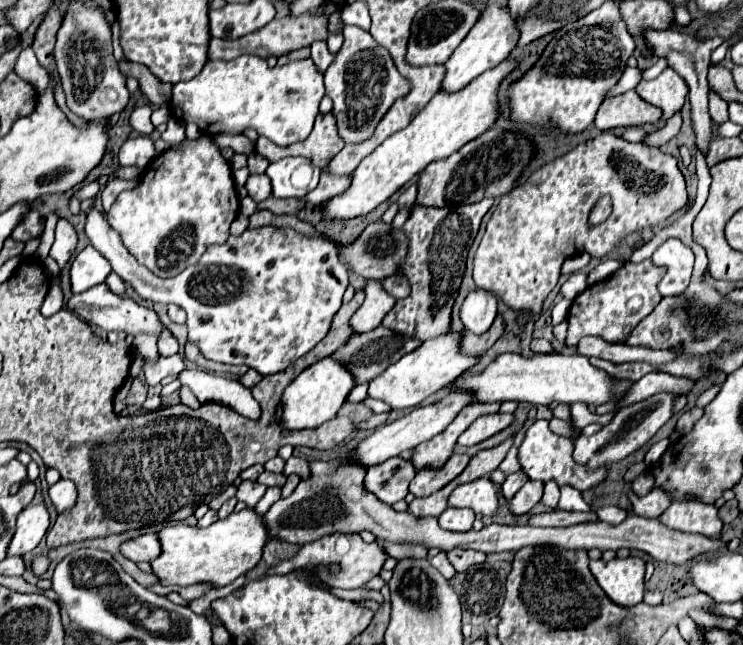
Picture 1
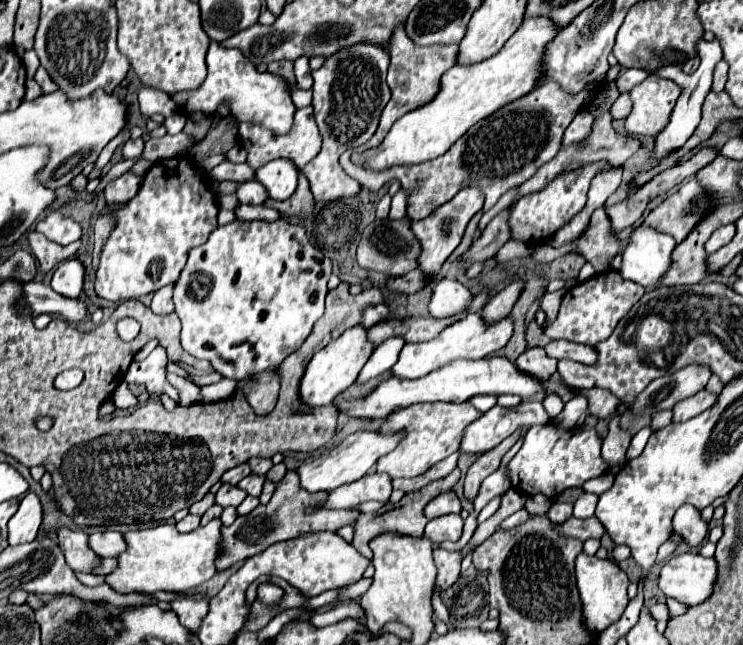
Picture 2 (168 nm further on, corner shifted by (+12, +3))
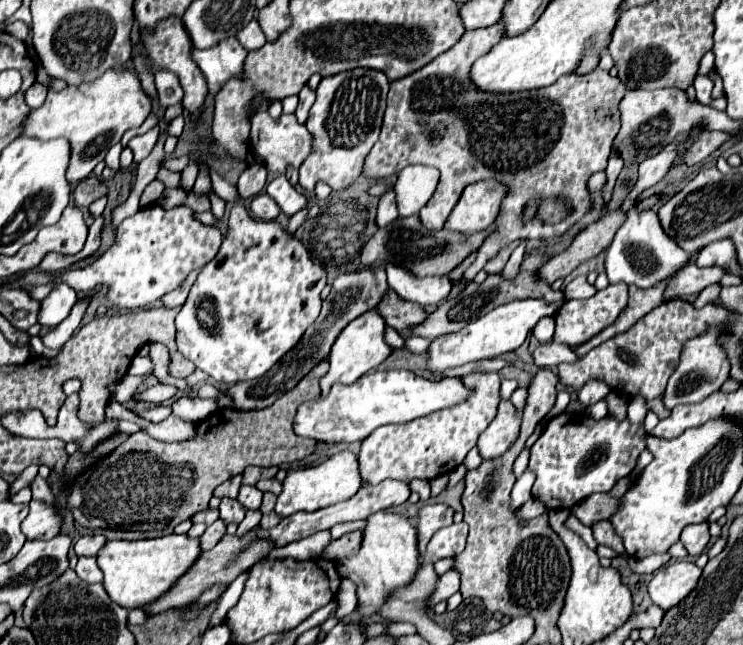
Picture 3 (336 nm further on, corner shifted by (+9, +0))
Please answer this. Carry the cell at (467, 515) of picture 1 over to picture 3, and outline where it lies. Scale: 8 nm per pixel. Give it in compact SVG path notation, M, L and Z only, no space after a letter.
M451 524L433 534L427 544L427 558L439 560L447 556L457 556L465 550L467 542L467 524Z

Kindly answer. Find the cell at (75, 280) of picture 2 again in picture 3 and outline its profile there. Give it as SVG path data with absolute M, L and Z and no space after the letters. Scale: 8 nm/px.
M57 284L51 294L43 300L43 308L39 312L39 324L57 326L65 320L71 306L77 300L77 292L67 284Z

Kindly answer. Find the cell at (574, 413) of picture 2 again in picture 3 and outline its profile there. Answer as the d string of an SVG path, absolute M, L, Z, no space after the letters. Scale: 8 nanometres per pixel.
M591 380L591 384L585 384L579 392L579 402L589 406L589 404L595 404L599 402L605 394L609 394L609 388L607 384L599 384L597 380Z

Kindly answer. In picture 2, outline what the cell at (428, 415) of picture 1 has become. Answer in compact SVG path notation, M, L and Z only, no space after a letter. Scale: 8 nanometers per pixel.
M358 431L354 435L348 435L338 447L334 447L330 453L310 461L310 463L302 463L296 473L300 477L300 487L308 493L318 493L318 491L332 491L340 485L358 481L360 477L364 477L366 473L372 471L374 463L378 457L382 457L384 453L390 453L396 445L398 445L400 437L398 433L390 433L390 435L382 435L378 431Z

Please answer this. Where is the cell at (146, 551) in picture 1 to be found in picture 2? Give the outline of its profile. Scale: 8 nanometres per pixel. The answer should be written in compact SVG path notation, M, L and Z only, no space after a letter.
M106 531L106 533L92 533L88 537L88 547L100 557L118 557L126 549L126 543L122 539L122 533Z

